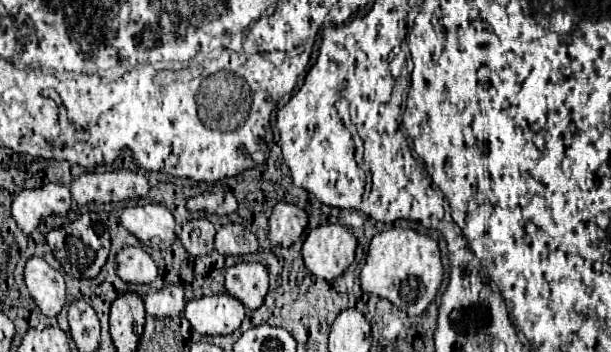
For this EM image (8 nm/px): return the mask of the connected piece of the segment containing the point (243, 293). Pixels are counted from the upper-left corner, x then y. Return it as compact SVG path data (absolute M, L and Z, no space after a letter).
M238 263L226 271L226 291L248 309L258 309L268 293L268 269L262 263Z

